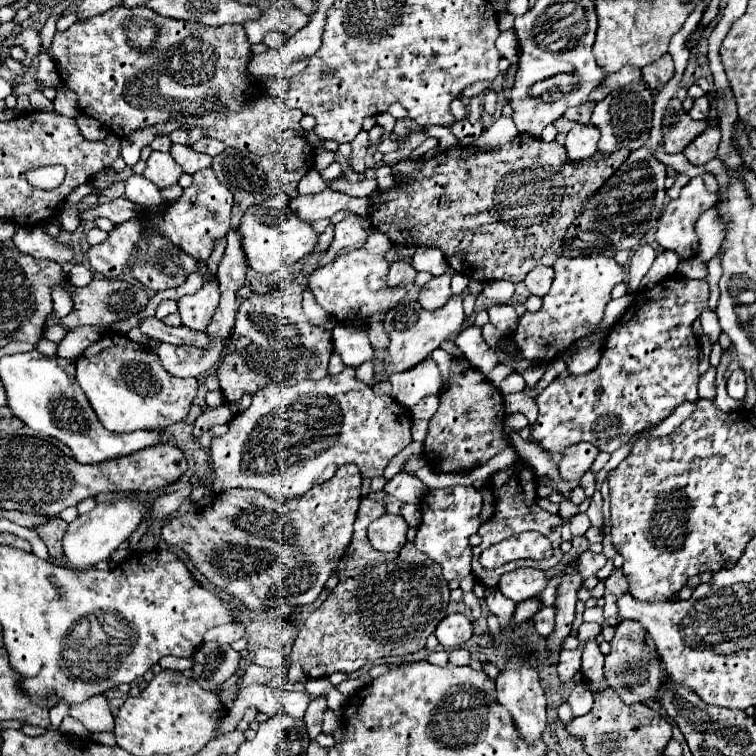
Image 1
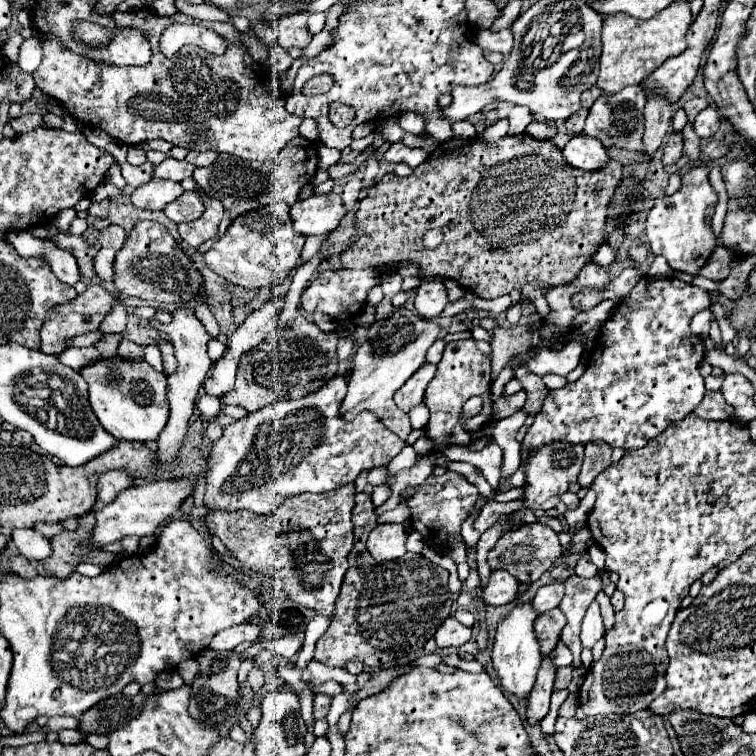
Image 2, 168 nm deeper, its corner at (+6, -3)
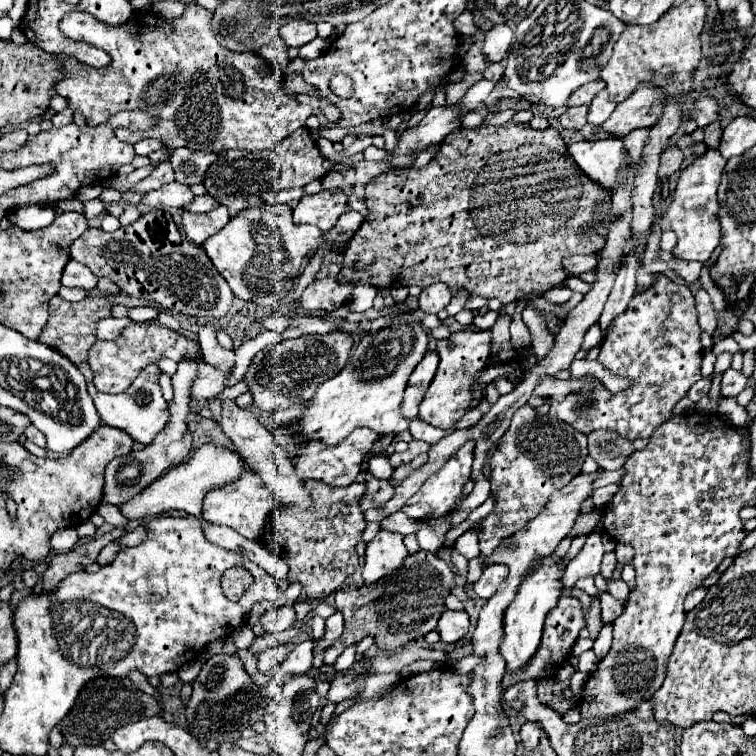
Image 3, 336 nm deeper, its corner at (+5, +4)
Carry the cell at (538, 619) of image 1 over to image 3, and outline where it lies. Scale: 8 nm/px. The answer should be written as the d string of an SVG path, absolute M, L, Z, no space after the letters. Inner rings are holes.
M561 596L559 598L559 604L547 614L547 620L545 620L545 628L543 628L543 640L541 640L541 646L539 646L539 652L535 652L531 664L527 664L527 668L519 670L519 672L505 672L503 676L503 686L509 688L521 680L535 680L535 678L545 678L545 676L553 676L557 672L557 668L565 662L565 658L569 656L577 636L579 636L579 630L583 628L583 612L581 612L581 604L577 598L571 598L571 596Z

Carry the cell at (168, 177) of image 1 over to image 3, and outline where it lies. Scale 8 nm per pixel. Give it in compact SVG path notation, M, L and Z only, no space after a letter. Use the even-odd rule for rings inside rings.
M171 182L159 190L151 190L147 194L143 194L141 204L149 206L149 208L161 208L161 210L171 210L171 208L181 208L185 204L189 204L193 200L193 192L189 190L189 186L179 184L179 182Z

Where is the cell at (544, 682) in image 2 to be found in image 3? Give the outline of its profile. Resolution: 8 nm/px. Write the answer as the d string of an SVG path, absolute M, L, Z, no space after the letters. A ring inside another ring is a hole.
M525 722L521 726L521 742L525 750L533 750L539 744L539 738L543 734L543 728L539 722Z

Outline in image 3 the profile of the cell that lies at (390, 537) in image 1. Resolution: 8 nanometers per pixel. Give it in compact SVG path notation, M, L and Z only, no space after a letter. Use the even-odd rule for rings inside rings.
M379 530L377 536L367 544L365 568L363 568L365 584L377 582L379 578L395 572L407 556L409 550L403 544L403 534Z

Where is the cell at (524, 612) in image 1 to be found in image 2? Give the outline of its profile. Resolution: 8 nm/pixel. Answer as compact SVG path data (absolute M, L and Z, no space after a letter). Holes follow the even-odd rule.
M554 581L554 583L542 585L536 591L532 603L534 603L534 609L538 613L546 613L546 611L558 607L560 601L562 601L562 597L564 597L564 581Z

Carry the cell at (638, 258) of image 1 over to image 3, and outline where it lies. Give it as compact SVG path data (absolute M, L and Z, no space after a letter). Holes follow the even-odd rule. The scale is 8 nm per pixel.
M551 288L549 292L545 292L543 296L547 298L547 300L551 300L551 302L555 302L555 304L561 304L561 302L567 302L569 298L571 298L571 290L569 288Z

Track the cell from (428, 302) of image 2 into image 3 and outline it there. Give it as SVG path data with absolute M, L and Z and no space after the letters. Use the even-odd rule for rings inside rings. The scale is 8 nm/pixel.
M431 284L431 288L423 288L419 296L419 308L427 314L437 314L451 300L451 290L447 284Z

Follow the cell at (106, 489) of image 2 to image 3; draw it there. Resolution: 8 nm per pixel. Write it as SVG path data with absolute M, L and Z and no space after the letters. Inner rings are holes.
M189 356L189 358L183 358L179 364L177 364L177 372L173 374L173 400L169 404L169 422L167 422L167 428L163 428L163 432L159 432L153 440L153 444L137 450L137 452L129 452L127 456L119 456L115 460L111 460L105 468L105 492L103 492L103 502L107 504L115 504L115 506L121 506L123 502L127 502L133 494L141 492L145 486L149 486L153 480L157 480L165 470L185 462L191 454L191 434L187 430L187 416L189 416L189 410L191 410L191 384L195 380L195 372L199 368L199 362L201 362L201 356Z

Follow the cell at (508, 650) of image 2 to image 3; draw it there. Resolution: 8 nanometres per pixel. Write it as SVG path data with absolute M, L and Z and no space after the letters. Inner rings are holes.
M551 556L543 558L543 562L519 584L519 590L513 598L513 602L507 606L505 616L503 616L503 640L499 646L499 654L507 662L507 670L515 672L525 668L531 658L535 656L539 644L541 644L541 630L543 630L543 620L547 612L557 604L561 596L561 586L557 584L561 566L551 560Z

